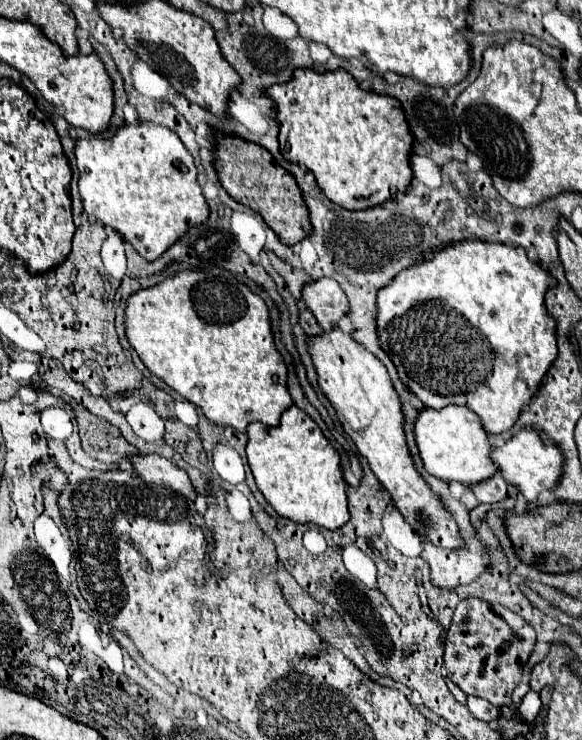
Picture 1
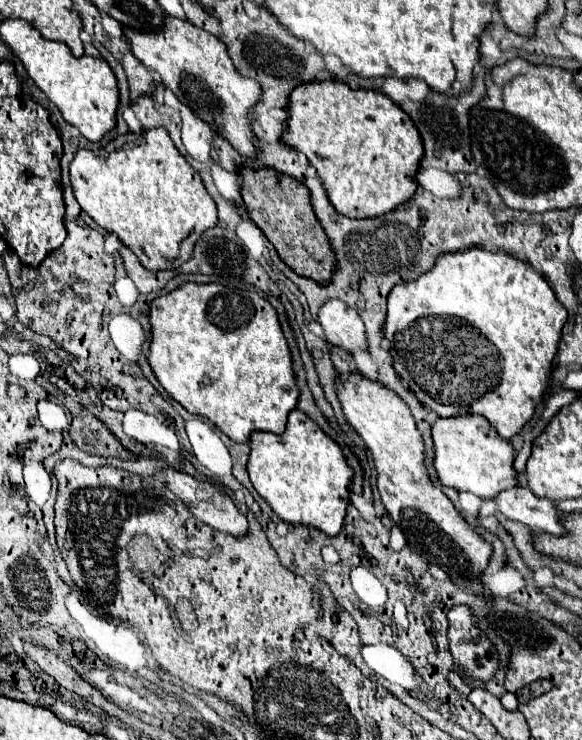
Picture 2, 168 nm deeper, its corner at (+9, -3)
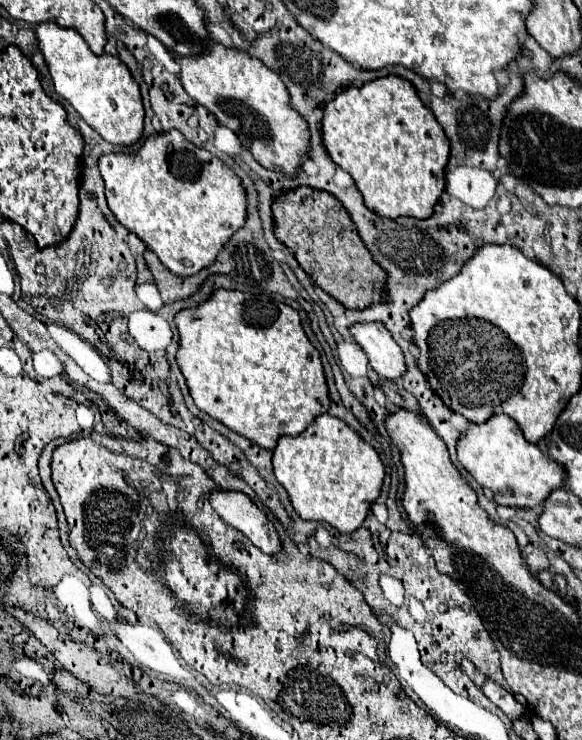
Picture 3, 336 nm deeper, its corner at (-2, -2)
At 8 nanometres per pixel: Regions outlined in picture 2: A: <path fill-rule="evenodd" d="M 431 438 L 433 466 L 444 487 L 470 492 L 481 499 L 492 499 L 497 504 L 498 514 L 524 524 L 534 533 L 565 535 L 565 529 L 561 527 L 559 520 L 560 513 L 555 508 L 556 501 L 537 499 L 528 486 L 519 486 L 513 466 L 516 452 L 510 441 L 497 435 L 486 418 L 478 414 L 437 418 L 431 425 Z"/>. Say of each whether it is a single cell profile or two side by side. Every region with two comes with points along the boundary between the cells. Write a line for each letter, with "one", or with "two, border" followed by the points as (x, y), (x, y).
A: two, border (518, 483), (501, 490), (492, 499)

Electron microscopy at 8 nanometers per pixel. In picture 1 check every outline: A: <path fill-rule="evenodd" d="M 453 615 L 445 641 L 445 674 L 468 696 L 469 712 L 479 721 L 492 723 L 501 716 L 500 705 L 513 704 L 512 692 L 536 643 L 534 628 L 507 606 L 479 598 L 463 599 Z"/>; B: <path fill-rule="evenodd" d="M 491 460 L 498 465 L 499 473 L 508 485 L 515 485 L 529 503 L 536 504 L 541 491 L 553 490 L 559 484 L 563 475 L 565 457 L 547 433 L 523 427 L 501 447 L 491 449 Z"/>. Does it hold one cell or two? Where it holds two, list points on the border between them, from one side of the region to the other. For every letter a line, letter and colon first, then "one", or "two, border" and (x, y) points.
A: two, border (468, 696), (482, 696), (499, 705)
B: one

